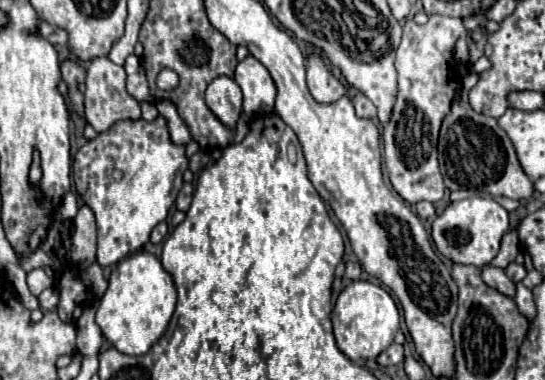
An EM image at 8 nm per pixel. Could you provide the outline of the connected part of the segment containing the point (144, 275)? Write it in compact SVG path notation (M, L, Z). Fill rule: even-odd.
M136 252L112 268L108 288L99 302L96 324L124 354L146 354L164 334L176 306L174 280L150 252Z

